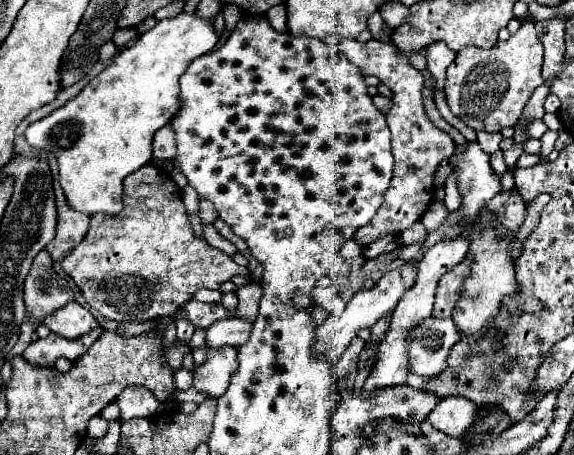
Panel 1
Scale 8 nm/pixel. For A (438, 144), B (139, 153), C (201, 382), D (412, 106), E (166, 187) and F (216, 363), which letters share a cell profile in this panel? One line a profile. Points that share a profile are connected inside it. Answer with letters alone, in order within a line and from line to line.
A D
B
C F
E

